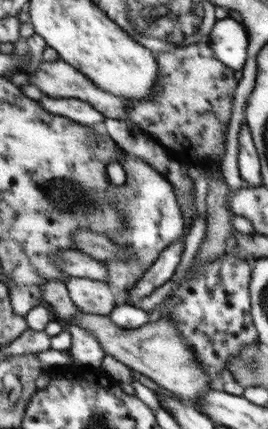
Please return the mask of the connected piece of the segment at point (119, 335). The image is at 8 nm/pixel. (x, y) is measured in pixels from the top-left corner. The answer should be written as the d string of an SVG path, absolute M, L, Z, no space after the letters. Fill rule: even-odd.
M78 312L71 321L97 337L106 355L111 355L134 371L149 377L152 381L180 396L182 401L198 405L203 393L211 390L211 381L207 373L199 367L193 351L183 342L176 331L171 313L153 323L144 324L136 329L122 329L109 316Z

